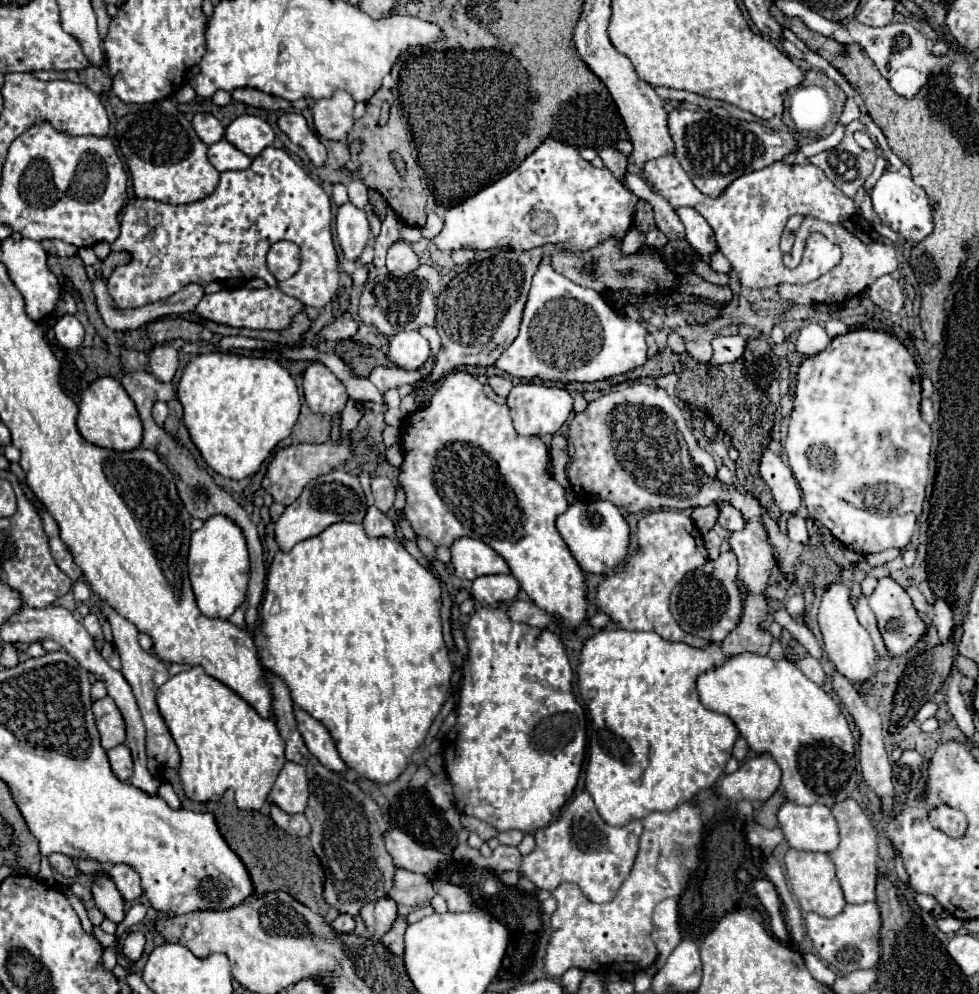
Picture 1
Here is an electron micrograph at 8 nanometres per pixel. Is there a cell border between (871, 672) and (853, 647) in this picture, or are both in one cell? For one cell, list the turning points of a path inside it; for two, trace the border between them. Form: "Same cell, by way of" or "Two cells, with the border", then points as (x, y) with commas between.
Same cell, by way of (857, 662)

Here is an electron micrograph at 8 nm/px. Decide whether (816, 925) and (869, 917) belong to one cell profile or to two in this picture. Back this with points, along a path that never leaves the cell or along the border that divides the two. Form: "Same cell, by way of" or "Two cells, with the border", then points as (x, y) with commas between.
Same cell, by way of (843, 920)

